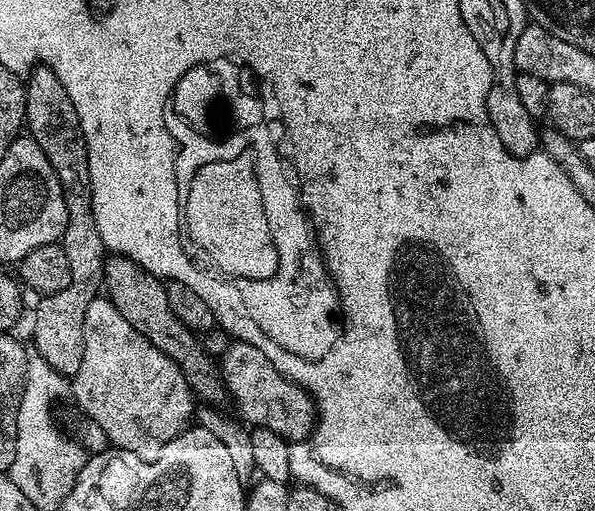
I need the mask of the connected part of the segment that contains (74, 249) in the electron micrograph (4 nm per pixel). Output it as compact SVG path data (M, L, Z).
M40 64L26 75L25 85L27 97L26 133L41 148L41 152L45 152L45 160L49 160L49 164L53 164L53 172L57 172L57 180L61 184L63 195L67 201L67 223L65 224L61 245L65 257L69 260L71 276L68 288L63 289L61 293L44 295L39 306L33 310L34 349L63 377L73 378L81 368L84 355L86 309L100 295L104 287L103 278L109 251L101 240L101 232L97 232L97 224L93 220L87 145L85 144L85 136L81 132L81 120L77 116L77 108L73 108L73 100L69 100L69 92L65 92L65 84L61 84L61 80L57 80L57 76L51 71L51 68Z

